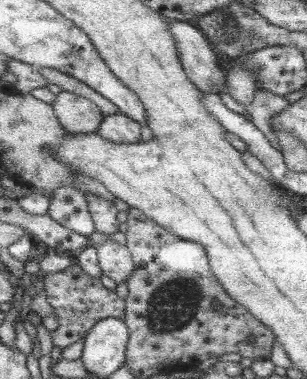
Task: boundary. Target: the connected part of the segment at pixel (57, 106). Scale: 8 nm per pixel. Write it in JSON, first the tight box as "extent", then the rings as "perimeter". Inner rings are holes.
{"extent":[52,91,104,135],"perimeter":[[[61,91],[52,102],[61,126],[73,135],[96,133],[104,115],[100,108],[84,96]]]}

